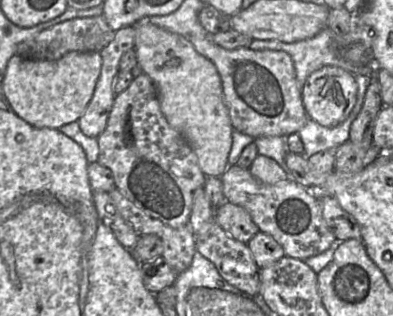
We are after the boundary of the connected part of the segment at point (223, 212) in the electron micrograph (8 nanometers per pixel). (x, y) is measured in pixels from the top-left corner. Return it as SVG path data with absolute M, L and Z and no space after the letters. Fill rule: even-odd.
M225 200L215 207L215 222L233 239L246 244L259 232L243 207Z

